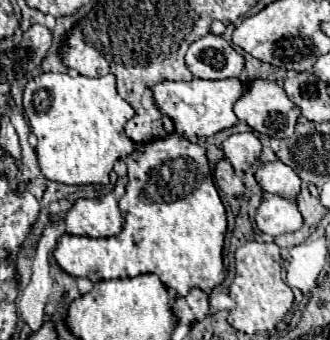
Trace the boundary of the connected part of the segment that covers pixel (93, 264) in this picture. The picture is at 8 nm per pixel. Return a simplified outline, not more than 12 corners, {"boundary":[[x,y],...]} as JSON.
{"boundary":[[175,133],[127,157],[115,237],[63,235],[93,283],[153,273],[185,297],[223,281],[225,207]]}

